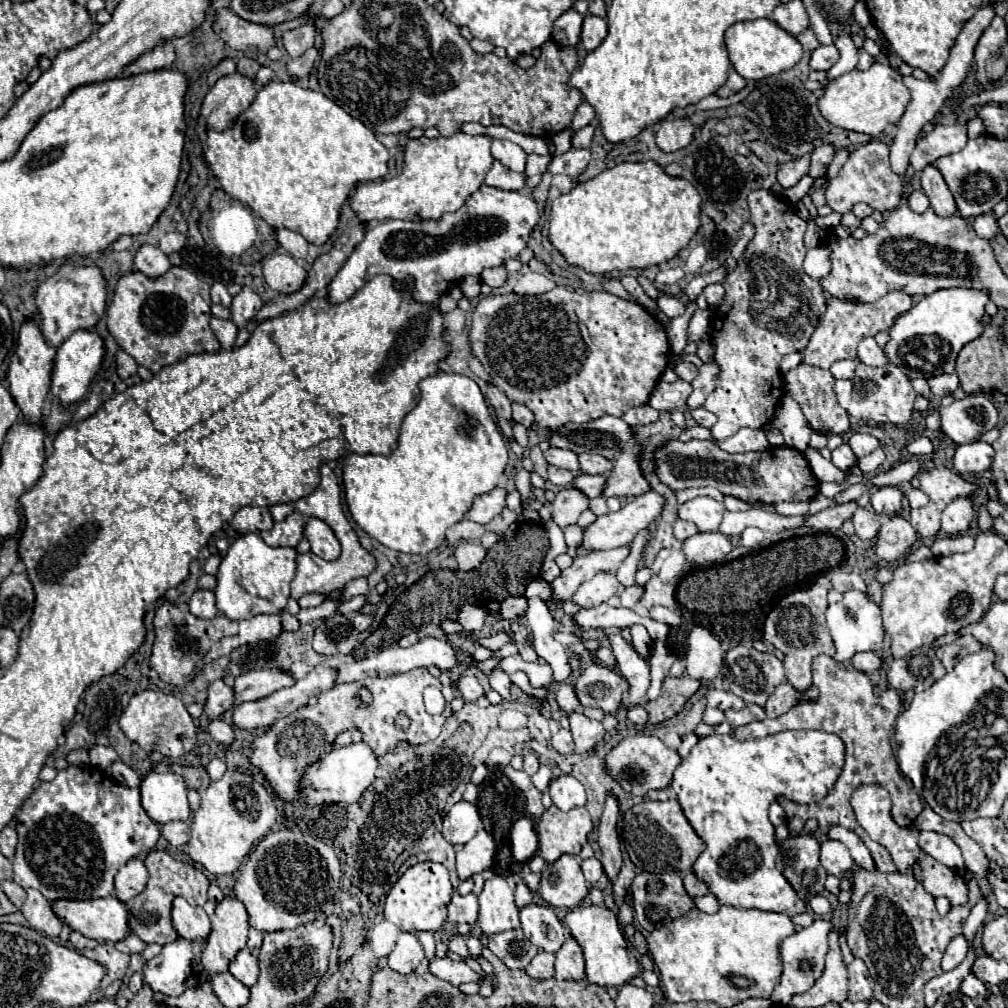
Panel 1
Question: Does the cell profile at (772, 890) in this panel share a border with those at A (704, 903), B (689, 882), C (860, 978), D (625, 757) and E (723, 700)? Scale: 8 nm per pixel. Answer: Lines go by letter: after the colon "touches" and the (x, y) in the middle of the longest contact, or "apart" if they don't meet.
A: touches (715, 897)
B: touches (700, 880)
C: apart
D: touches (673, 773)
E: apart

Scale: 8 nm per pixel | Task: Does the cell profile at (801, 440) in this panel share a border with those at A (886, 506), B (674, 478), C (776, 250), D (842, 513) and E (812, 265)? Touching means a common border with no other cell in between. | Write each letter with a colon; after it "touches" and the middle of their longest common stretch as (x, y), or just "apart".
A: apart
B: touches (794, 448)
C: touches (775, 408)
D: apart
E: apart

